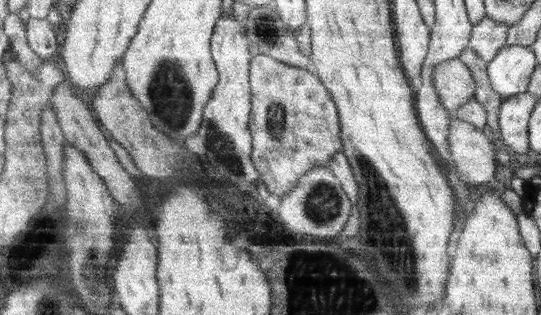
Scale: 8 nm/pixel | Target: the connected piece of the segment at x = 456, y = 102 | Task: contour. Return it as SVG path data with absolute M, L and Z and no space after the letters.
M458 58L440 63L435 68L433 77L444 108L451 113L464 107L476 92L476 82L472 78L472 72Z

